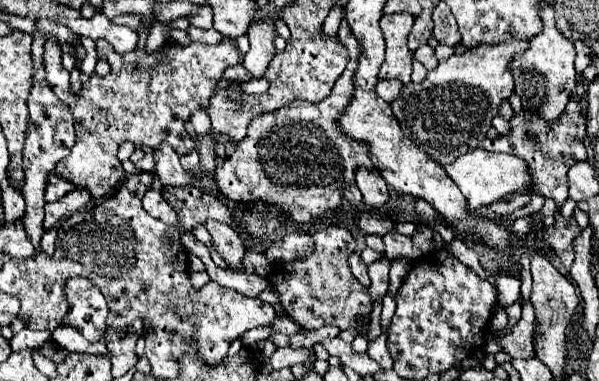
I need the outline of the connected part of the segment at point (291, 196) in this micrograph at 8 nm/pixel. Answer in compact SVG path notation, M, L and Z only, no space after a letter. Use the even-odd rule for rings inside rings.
M346 16L340 22L338 38L346 46L350 58L332 94L316 104L292 100L274 112L252 118L246 138L236 144L236 150L224 164L216 166L216 186L224 196L246 204L256 200L278 204L292 220L310 224L332 214L342 204L342 188L354 182L358 168L380 176L370 158L370 144L350 138L340 130L338 120L354 96L354 74L362 46L352 34Z

